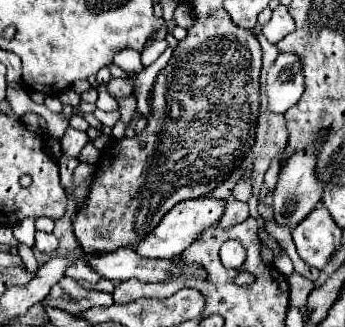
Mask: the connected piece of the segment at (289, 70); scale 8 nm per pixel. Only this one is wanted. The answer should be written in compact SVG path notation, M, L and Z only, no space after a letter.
M280 54L266 74L268 112L284 114L292 108L304 92L302 62L294 54Z

